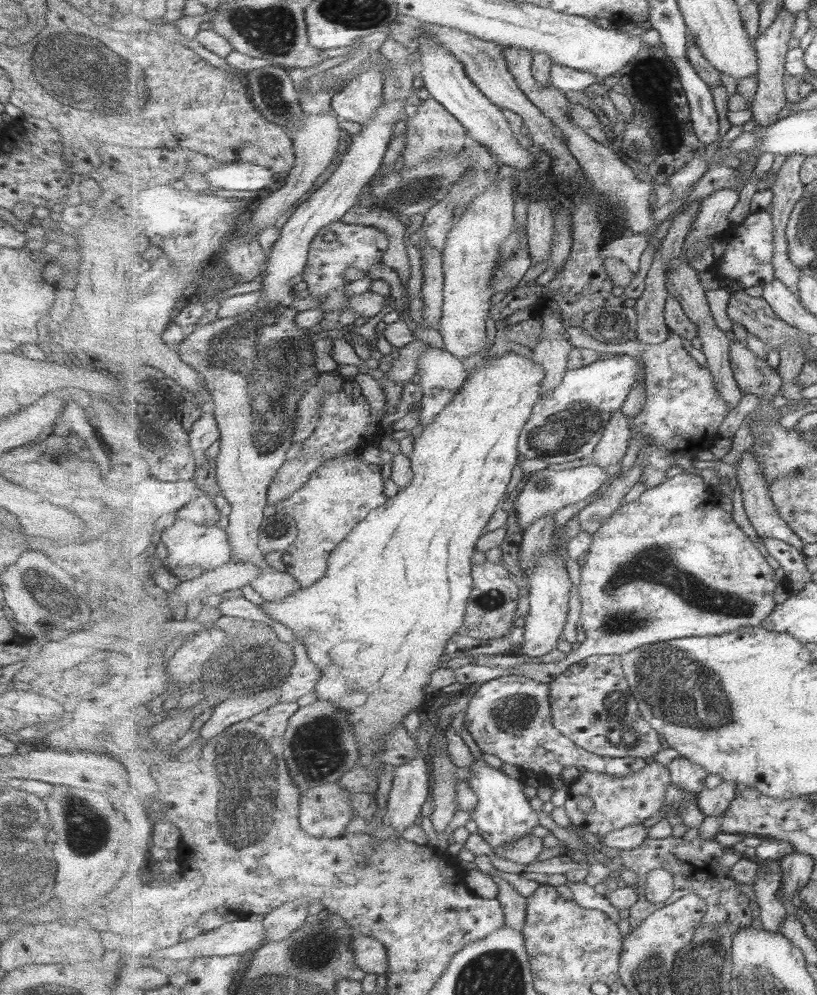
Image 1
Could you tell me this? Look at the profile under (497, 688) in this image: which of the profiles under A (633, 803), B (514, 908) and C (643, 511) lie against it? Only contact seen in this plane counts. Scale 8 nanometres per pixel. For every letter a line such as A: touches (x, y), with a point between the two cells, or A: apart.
A: touches (613, 775)
B: apart
C: touches (517, 674)

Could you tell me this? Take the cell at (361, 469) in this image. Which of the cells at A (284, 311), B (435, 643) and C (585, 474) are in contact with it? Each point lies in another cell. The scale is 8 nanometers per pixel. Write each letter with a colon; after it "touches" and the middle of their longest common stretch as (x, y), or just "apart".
A: touches (295, 576)
B: touches (343, 541)
C: apart

